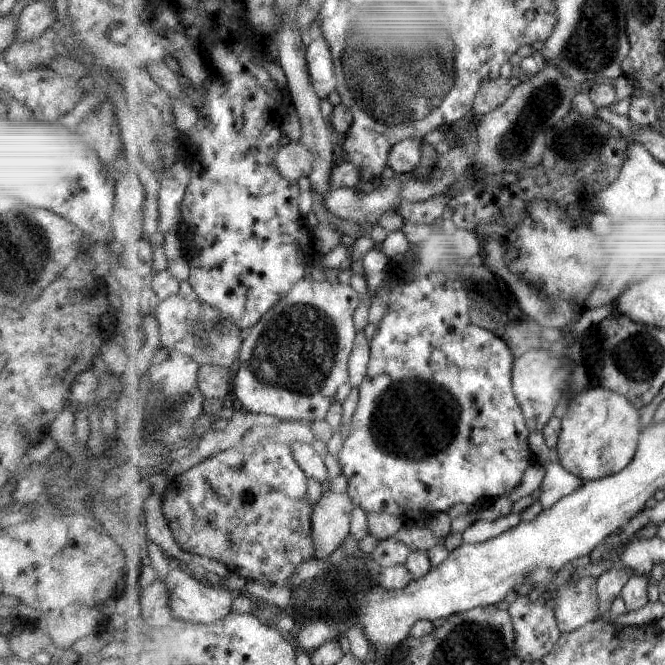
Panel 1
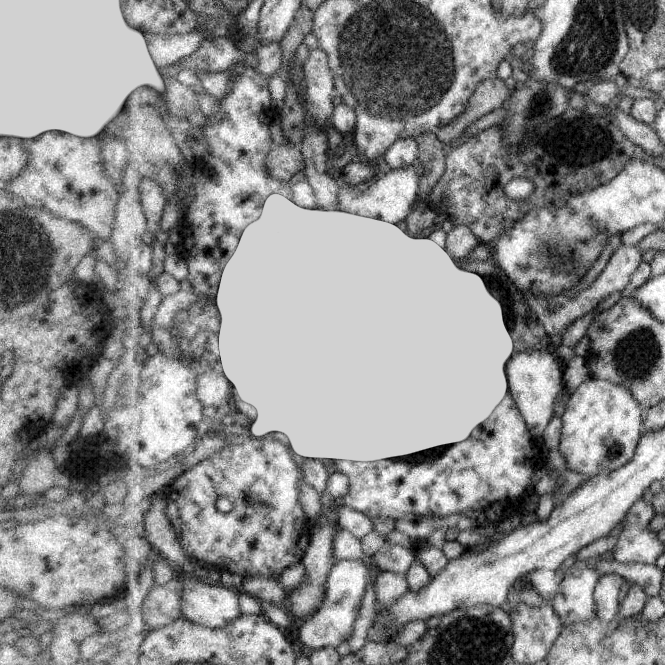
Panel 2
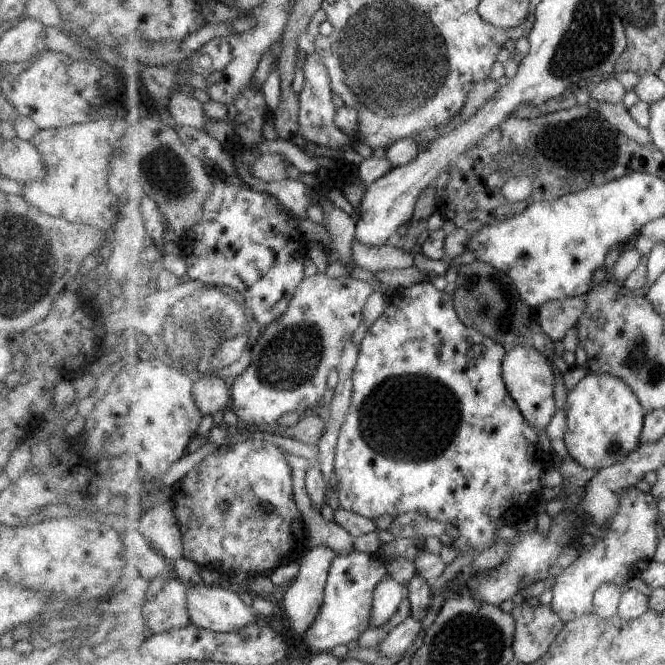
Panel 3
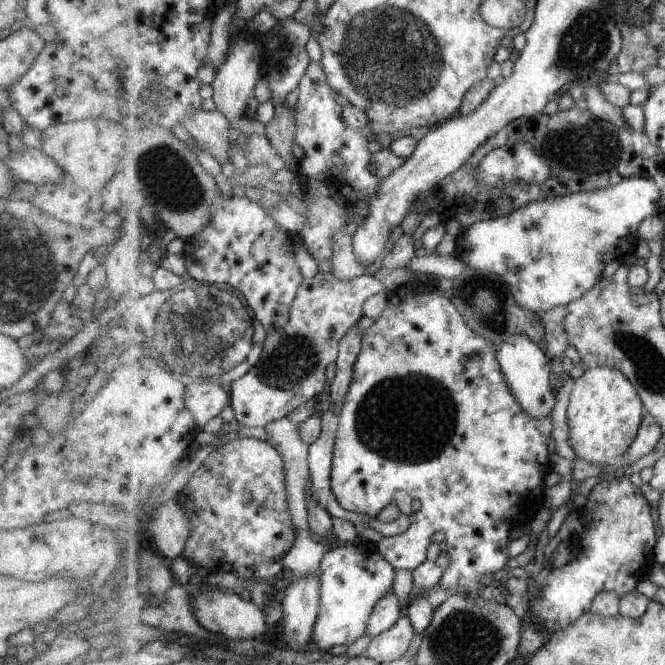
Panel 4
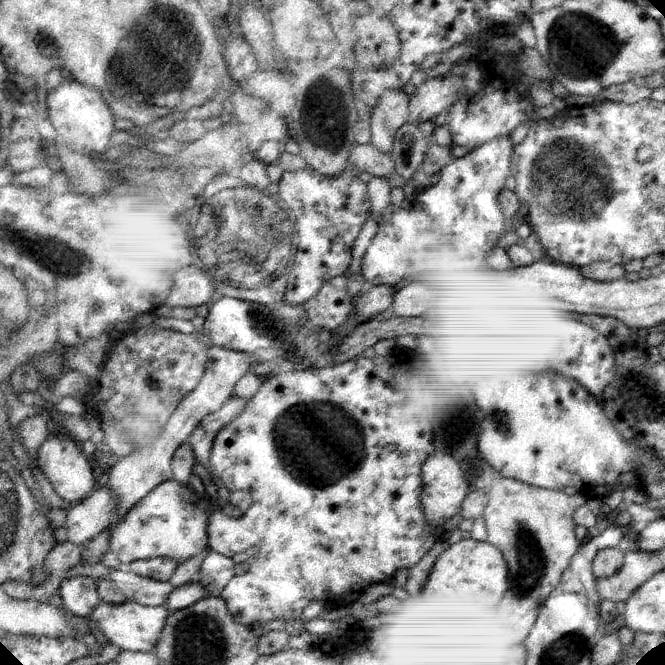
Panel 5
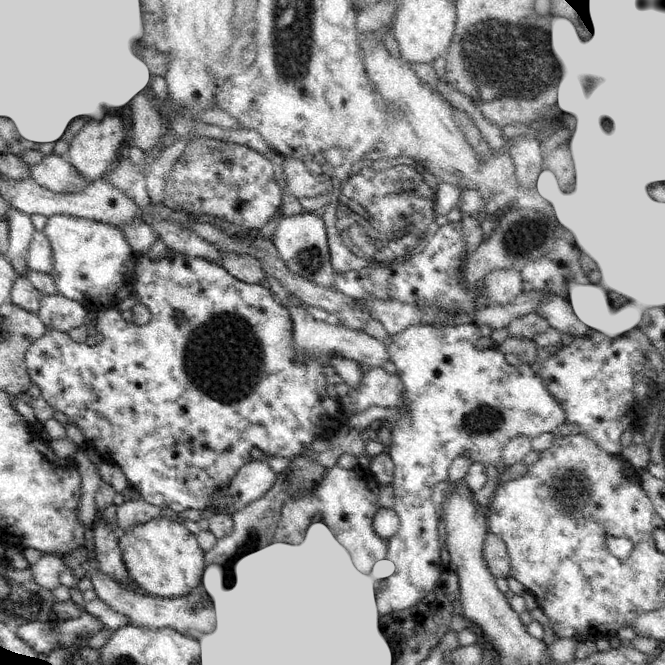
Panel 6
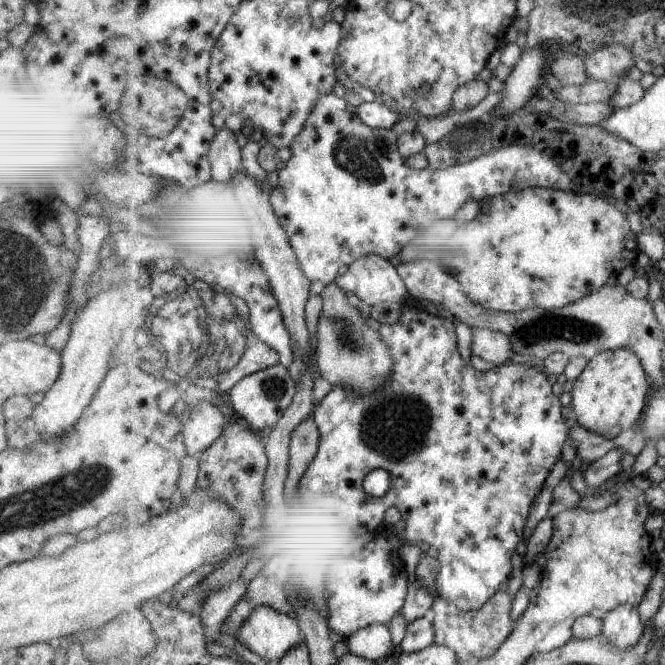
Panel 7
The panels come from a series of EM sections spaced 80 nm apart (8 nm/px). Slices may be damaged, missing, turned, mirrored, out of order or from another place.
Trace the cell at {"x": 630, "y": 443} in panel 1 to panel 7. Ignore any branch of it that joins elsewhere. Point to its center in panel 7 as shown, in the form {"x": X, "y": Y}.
{"x": 610, "y": 395}

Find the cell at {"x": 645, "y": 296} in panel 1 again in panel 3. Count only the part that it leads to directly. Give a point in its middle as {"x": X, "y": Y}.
{"x": 664, "y": 295}

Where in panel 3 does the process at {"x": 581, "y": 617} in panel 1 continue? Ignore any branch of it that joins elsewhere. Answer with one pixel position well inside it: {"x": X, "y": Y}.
{"x": 632, "y": 536}

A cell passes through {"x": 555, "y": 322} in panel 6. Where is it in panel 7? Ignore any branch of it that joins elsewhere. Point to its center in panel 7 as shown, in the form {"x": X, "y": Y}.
{"x": 226, "y": 155}

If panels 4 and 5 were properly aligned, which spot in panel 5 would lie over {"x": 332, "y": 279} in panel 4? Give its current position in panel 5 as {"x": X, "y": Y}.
{"x": 371, "y": 295}

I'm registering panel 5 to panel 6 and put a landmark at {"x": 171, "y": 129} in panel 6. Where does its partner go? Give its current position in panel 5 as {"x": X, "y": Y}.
{"x": 82, "y": 402}

